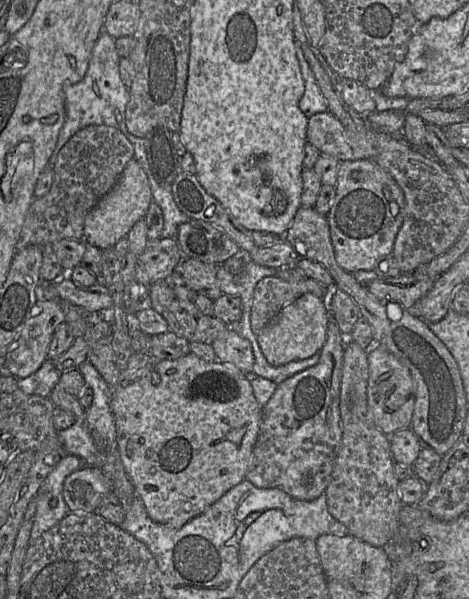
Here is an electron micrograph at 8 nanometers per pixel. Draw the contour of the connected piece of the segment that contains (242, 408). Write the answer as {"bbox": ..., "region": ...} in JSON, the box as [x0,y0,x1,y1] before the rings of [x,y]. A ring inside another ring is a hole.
{"bbox":[112,354,263,527],"region":[[[192,354],[177,361],[154,361],[151,368],[141,378],[126,382],[118,389],[114,395],[112,410],[115,452],[118,461],[130,477],[144,510],[155,521],[170,527],[180,527],[201,514],[220,497],[248,478],[249,467],[261,432],[263,413],[263,407],[255,398],[250,375],[220,363],[205,363]]]}

